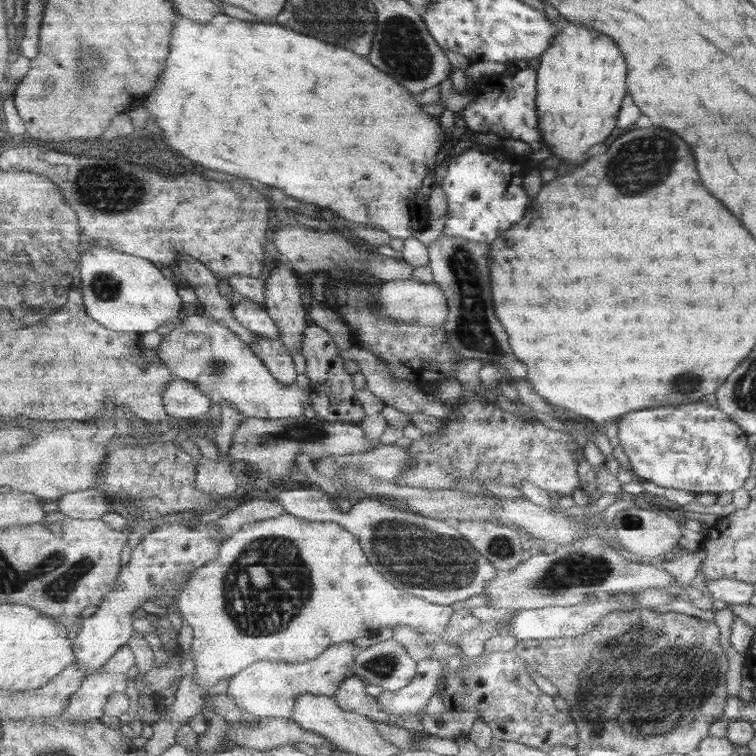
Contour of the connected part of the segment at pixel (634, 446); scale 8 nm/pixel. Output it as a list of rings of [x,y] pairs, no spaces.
[[[696,402],[680,408],[654,407],[654,410],[632,412],[630,416],[622,416],[622,418],[618,420],[620,444],[629,458],[633,472],[640,479],[654,482],[656,486],[662,488],[695,492],[698,496],[704,492],[712,492],[712,494],[734,492],[738,488],[743,488],[746,478],[750,476],[753,456],[748,446],[747,434],[734,421],[726,420],[728,416],[718,408],[712,408],[704,402]]]

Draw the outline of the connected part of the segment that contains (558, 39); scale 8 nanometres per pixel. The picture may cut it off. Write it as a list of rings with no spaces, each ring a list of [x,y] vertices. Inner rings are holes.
[[[565,21],[560,33],[554,37],[550,50],[542,55],[539,66],[539,112],[544,133],[544,143],[552,151],[552,155],[560,157],[570,164],[584,164],[586,152],[590,152],[596,144],[602,144],[610,138],[610,134],[619,127],[619,116],[629,94],[626,85],[626,56],[616,40],[602,34],[598,29]]]

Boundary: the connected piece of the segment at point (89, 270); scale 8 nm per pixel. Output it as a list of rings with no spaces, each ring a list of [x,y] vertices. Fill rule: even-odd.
[[[112,248],[83,251],[82,292],[89,313],[118,332],[156,332],[184,310],[179,282],[168,280],[162,270],[140,256]]]

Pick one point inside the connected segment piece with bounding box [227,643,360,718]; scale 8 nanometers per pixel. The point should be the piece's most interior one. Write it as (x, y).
(265, 690)

